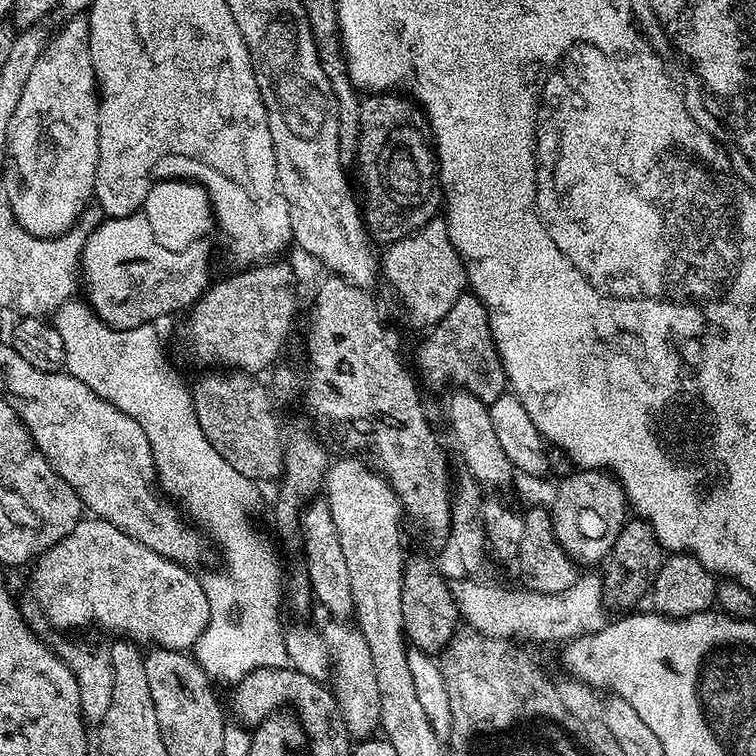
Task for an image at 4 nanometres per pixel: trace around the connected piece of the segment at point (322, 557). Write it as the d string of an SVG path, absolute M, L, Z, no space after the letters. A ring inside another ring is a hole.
M316 498L303 509L300 518L300 532L304 536L303 569L308 574L308 585L317 605L321 604L328 616L348 618L353 615L352 595L350 594L350 573L346 571L346 562L342 555L342 546L338 543L338 534L334 530L334 518L328 509L328 501Z

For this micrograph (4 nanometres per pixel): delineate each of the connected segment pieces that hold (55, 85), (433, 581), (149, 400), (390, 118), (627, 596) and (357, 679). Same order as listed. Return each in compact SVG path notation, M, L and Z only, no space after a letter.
M72 14L56 37L45 43L38 62L22 90L22 99L10 118L8 155L11 167L16 167L16 180L20 189L11 193L14 218L23 230L42 239L60 236L74 227L93 199L94 178L98 170L98 106L100 97L94 66L88 45L88 18Z
M422 556L405 561L402 586L402 618L405 639L428 655L441 653L455 635L460 615L449 583L435 563Z
M73 298L59 307L52 316L52 323L62 336L65 371L78 378L90 390L106 402L110 402L122 414L134 418L150 442L150 450L156 467L158 487L163 495L178 502L187 519L209 541L220 547L224 555L224 569L221 572L203 573L202 583L206 602L210 604L210 618L206 630L194 646L194 655L213 681L234 686L246 674L259 668L282 668L288 664L284 649L284 635L280 628L280 600L282 604L282 580L276 570L275 560L268 554L268 548L260 541L258 533L248 521L248 511L256 504L257 485L246 479L202 434L198 418L194 414L194 402L189 385L180 384L179 374L168 367L162 357L160 336L152 324L138 327L114 328L97 318L95 312L83 301Z
M389 90L368 94L361 99L360 133L354 171L356 171L357 180L355 183L362 197L364 227L377 245L380 243L380 246L387 246L398 242L437 219L442 208L442 189L432 129L428 126L428 117L424 115L424 109L407 95Z
M632 518L625 523L618 534L607 560L603 561L602 579L604 581L604 598L613 609L632 610L640 599L647 597L652 590L652 583L658 578L666 559L665 549L660 547L656 532L647 520Z
M328 620L320 633L327 648L330 665L330 687L343 715L348 735L356 740L371 737L380 725L381 703L378 702L378 682L369 643L357 626L342 620Z

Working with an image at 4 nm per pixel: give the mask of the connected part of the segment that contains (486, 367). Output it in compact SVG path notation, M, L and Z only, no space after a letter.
M471 291L463 292L446 318L442 318L425 336L428 337L416 352L415 368L423 383L425 380L432 388L444 388L452 383L452 386L468 391L489 406L506 392L508 379L492 337L488 311Z

